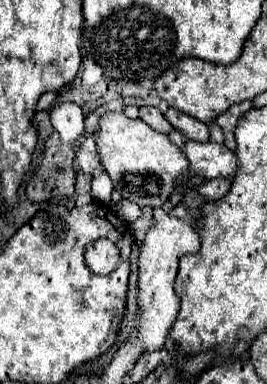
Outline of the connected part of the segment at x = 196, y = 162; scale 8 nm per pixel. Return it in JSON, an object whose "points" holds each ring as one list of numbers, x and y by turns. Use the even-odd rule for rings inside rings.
{"points":[[189,141,185,143,183,151,189,157,191,173,201,175,205,179,217,179,217,177,233,179,239,169,237,155,229,151,225,145,219,145,215,141,207,143]]}

